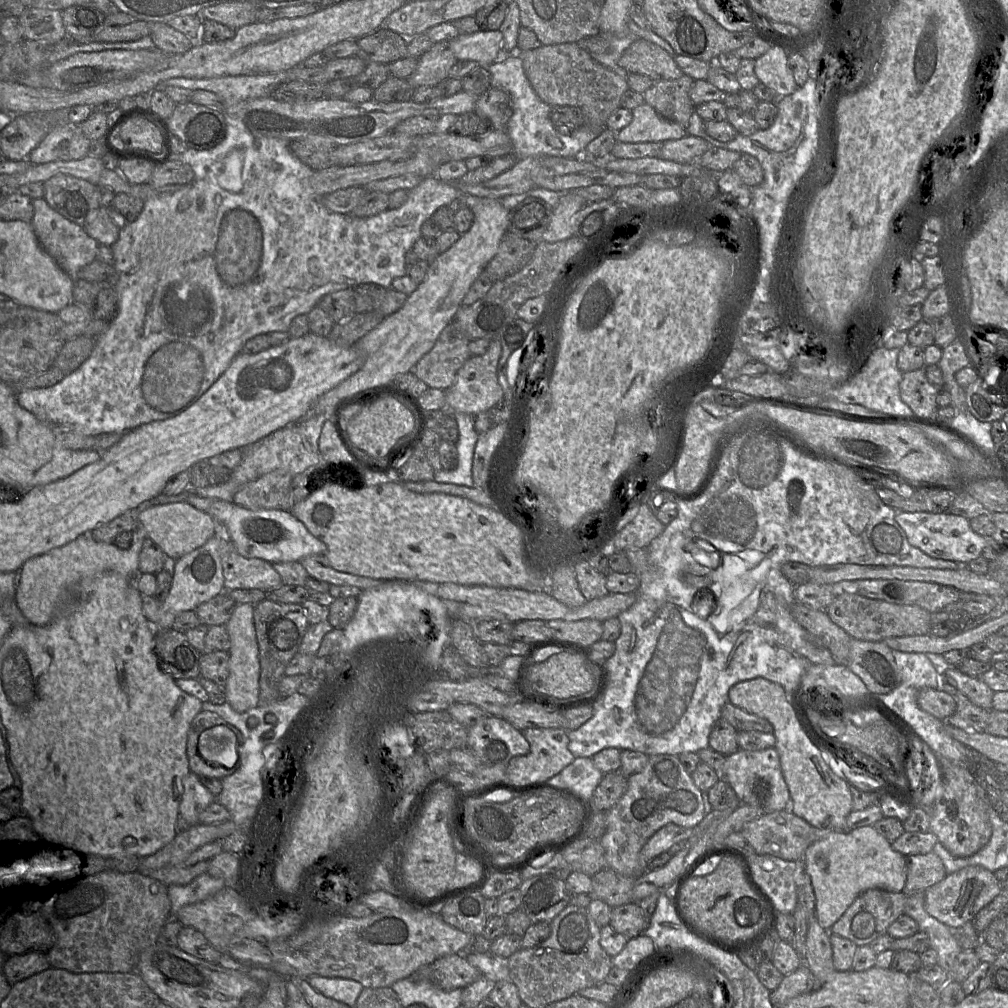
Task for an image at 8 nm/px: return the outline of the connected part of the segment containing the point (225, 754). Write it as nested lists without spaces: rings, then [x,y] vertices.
[[[223,725],[205,729],[198,738],[200,756],[212,765],[236,768],[239,762],[236,734]]]

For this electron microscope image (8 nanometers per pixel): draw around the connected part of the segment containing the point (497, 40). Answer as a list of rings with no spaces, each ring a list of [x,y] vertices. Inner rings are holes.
[[[479,30],[473,34],[459,34],[450,41],[450,46],[457,60],[472,60],[481,67],[488,67],[501,54],[502,40],[500,30]]]

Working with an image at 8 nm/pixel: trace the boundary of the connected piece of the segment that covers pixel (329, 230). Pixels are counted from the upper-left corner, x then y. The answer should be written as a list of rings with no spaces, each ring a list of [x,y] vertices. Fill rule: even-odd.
[[[226,113],[224,120],[225,136],[219,144],[206,150],[188,148],[182,154],[174,155],[173,160],[192,167],[193,181],[180,190],[161,192],[149,198],[145,201],[138,218],[120,229],[118,240],[111,246],[114,256],[113,266],[118,274],[115,289],[119,299],[119,308],[116,316],[110,321],[108,330],[95,340],[90,356],[79,368],[67,374],[63,380],[53,386],[25,389],[16,394],[19,406],[35,415],[39,420],[48,424],[67,425],[78,433],[95,437],[105,433],[126,433],[143,424],[177,415],[196,402],[215,383],[240,353],[244,344],[252,337],[275,331],[288,332],[295,317],[307,315],[318,301],[329,293],[366,283],[390,288],[395,278],[407,274],[405,255],[422,236],[422,224],[431,218],[436,210],[448,206],[462,193],[456,185],[457,182],[443,182],[436,176],[430,176],[409,190],[406,202],[399,208],[387,209],[367,218],[331,212],[322,203],[321,197],[323,196],[318,196],[310,185],[310,177],[314,170],[291,153],[289,141],[281,138],[255,136],[241,120]]]

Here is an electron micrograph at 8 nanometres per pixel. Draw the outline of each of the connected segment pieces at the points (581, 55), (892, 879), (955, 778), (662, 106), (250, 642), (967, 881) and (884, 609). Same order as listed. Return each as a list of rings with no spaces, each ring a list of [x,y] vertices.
[[[577,42],[544,45],[538,48],[517,51],[525,74],[538,95],[552,107],[574,106],[582,110],[586,125],[606,127],[610,115],[621,107],[623,94],[630,89],[627,77],[622,77],[592,58]]]
[[[873,826],[850,832],[830,831],[808,846],[804,863],[814,890],[815,917],[828,932],[863,892],[869,889],[902,892],[906,883],[906,856],[894,850],[892,843]]]
[[[938,759],[944,779],[944,794],[931,808],[930,831],[944,848],[955,857],[968,857],[987,845],[992,835],[992,825],[985,803],[978,797],[978,785],[969,773],[967,765]]]
[[[685,74],[678,79],[654,81],[643,93],[644,101],[662,117],[680,124],[687,130],[695,111],[695,105],[689,96],[693,83],[694,79]]]
[[[240,604],[234,607],[230,619],[225,624],[229,638],[229,675],[223,688],[226,702],[238,713],[243,713],[258,705],[260,662],[259,650],[253,623],[253,604]]]
[[[967,866],[951,874],[924,891],[926,912],[948,927],[960,927],[972,921],[984,906],[1002,892],[994,872],[981,866]]]
[[[842,594],[826,608],[826,613],[836,625],[851,637],[880,642],[890,637],[929,634],[931,613],[917,605],[898,605],[879,599],[871,599],[860,594]]]

